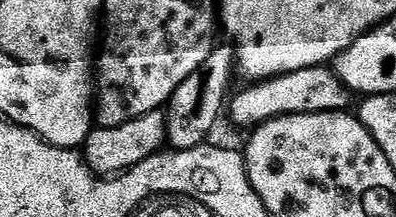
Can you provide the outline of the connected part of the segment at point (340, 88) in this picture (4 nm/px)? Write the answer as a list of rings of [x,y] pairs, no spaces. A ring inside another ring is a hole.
[[[326,65],[308,67],[304,71],[292,71],[288,75],[269,77],[267,81],[250,83],[233,94],[228,101],[228,117],[238,125],[257,127],[265,121],[288,115],[309,113],[340,113],[351,108],[352,94],[342,80]]]

